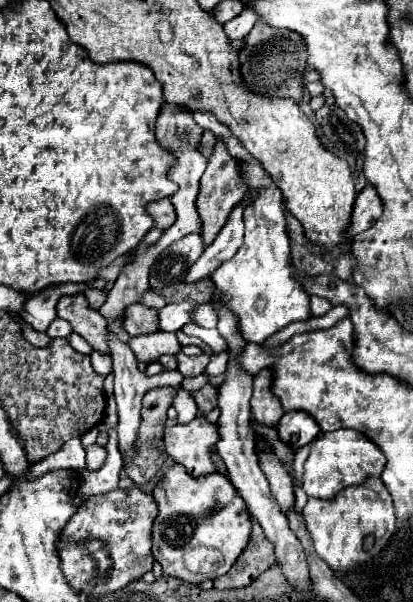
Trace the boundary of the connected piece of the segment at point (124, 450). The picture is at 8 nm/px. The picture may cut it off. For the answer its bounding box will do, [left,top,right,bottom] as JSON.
[108,333,183,459]

